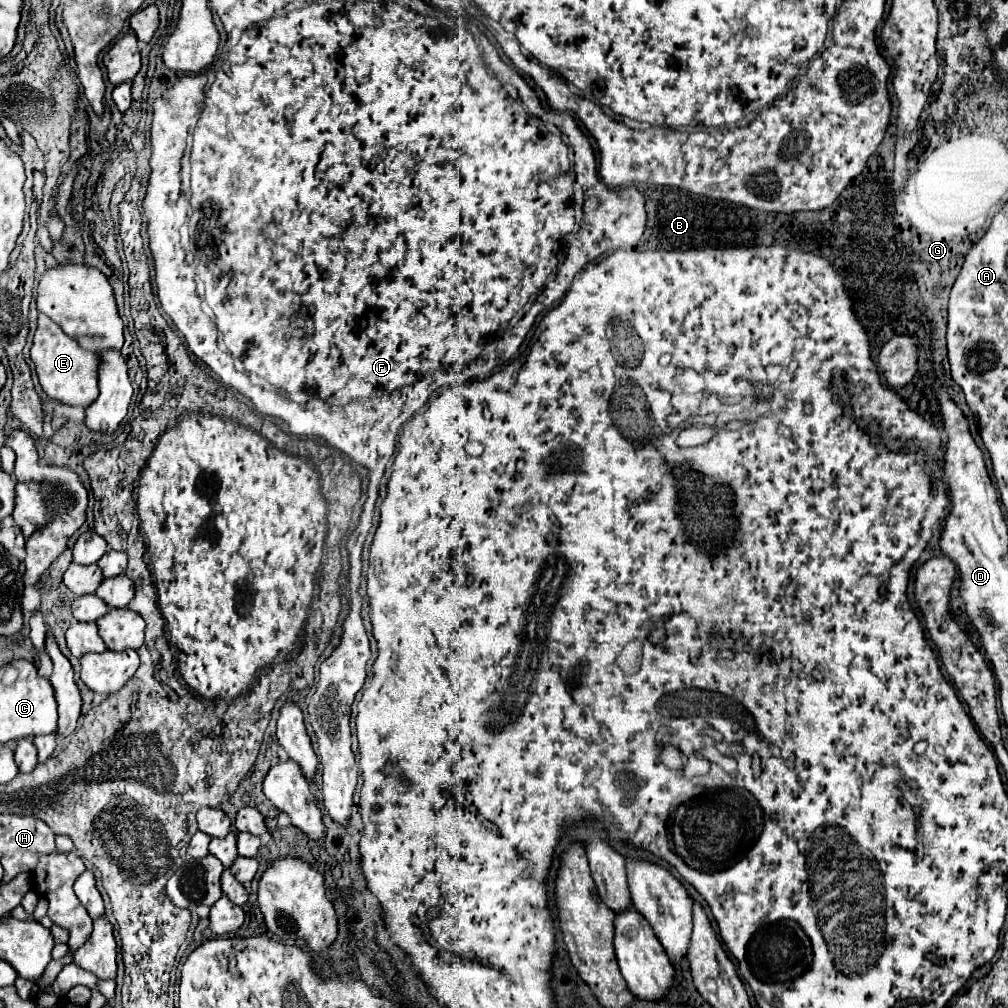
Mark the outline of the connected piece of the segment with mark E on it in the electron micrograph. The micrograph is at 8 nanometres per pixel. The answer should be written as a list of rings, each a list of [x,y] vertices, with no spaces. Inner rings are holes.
[[[39,314],[39,326],[33,338],[33,346],[31,346],[31,360],[35,362],[39,384],[49,398],[69,404],[69,406],[87,408],[99,396],[99,388],[97,388],[97,370],[101,366],[99,354],[81,350],[79,344],[73,338],[69,338],[45,314]]]

